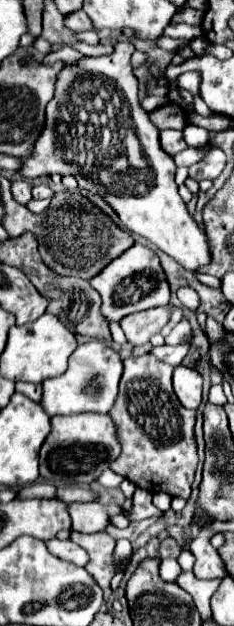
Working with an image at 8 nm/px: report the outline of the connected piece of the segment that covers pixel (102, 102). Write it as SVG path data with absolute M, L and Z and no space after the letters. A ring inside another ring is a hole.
M121 41L115 45L113 55L109 57L85 57L79 61L79 65L65 67L61 71L61 77L57 77L57 91L55 97L47 105L47 125L41 133L41 137L35 143L33 157L21 159L21 175L25 177L41 177L41 175L73 175L81 189L89 189L93 193L99 193L119 215L121 223L131 231L153 245L157 245L161 251L165 251L169 257L173 257L183 269L197 271L211 261L211 249L209 239L205 231L195 223L195 219L189 215L185 201L177 193L175 183L175 161L161 151L159 145L159 129L149 121L149 115L141 109L137 99L137 79L131 69L131 55L135 47L131 41ZM125 129L133 129L135 137L141 145L141 157L143 165L129 165L127 147L125 147Z

